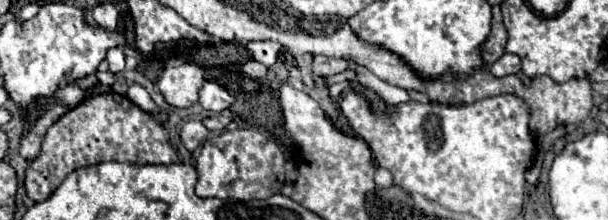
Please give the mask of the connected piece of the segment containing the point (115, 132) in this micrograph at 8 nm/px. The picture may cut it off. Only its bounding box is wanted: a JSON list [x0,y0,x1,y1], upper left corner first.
[24,92,178,202]

